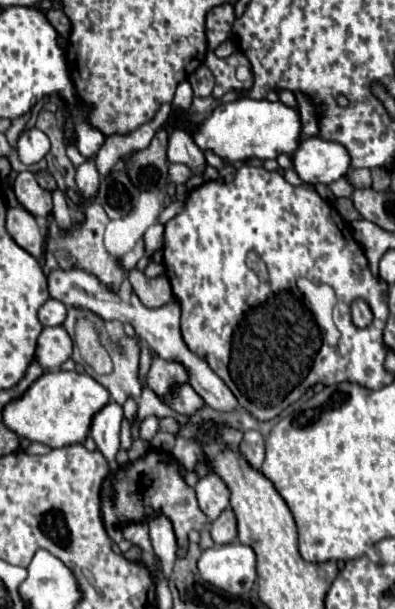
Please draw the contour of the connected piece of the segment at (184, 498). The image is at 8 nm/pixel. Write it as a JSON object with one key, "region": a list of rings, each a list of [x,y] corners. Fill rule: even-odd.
{"region":[[[150,448],[144,458],[128,464],[126,470],[118,470],[116,474],[112,474],[112,488],[114,488],[114,496],[102,502],[104,522],[122,528],[128,522],[138,522],[138,520],[144,522],[152,514],[166,514],[174,524],[180,558],[186,554],[188,532],[202,530],[206,524],[206,516],[198,508],[194,490],[184,484],[184,478],[178,474],[178,468],[172,462],[170,454]]]}

